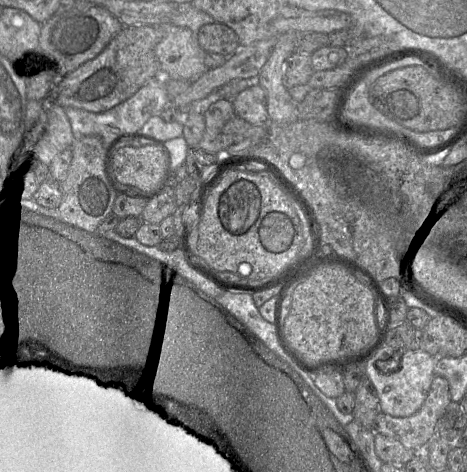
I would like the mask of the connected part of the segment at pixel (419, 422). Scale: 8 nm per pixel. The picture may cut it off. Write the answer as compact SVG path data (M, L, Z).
M435 375L422 408L408 417L394 417L380 412L373 430L399 441L406 448L423 452L436 435L436 423L451 402L449 383Z

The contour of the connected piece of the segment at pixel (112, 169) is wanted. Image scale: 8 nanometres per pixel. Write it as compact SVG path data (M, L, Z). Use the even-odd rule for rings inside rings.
M123 138L115 142L109 151L108 172L118 192L137 192L153 197L172 184L169 153L163 142L155 138Z

